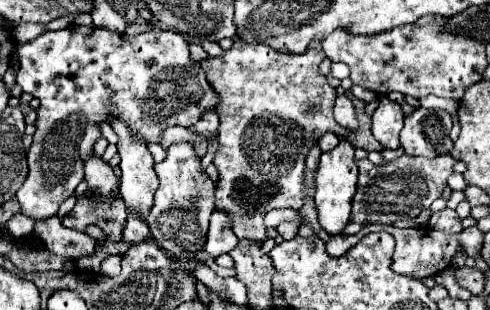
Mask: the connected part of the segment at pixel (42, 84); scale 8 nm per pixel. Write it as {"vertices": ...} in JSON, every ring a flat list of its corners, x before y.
{"vertices":[[70,26,64,30,44,32,42,36,20,44,16,54,20,56,16,84,32,96,40,98,36,132,28,150,30,172,16,194,20,202,20,214,32,220,48,220,58,216,60,204,76,192,76,186,84,178,84,158,92,152,94,142,102,136,98,128,102,120,108,122,108,118,120,116,128,122,128,126,132,126,132,130,136,130,136,138,150,144,160,142,162,130,166,126,178,124,190,128,198,122,206,108,216,106,216,94,212,94,212,86,208,86,204,70,190,58,186,38,172,30,154,28,146,34,128,36,104,28]]}

